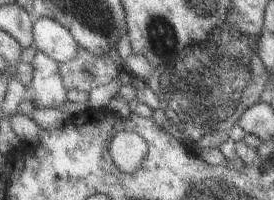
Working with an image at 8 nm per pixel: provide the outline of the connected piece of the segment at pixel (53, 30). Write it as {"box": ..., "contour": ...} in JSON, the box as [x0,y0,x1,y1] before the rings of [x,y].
{"box":[34,18,80,63],"contour":[[[36,18],[34,22],[36,49],[47,52],[61,63],[76,60],[80,56],[80,41],[60,21]]]}

